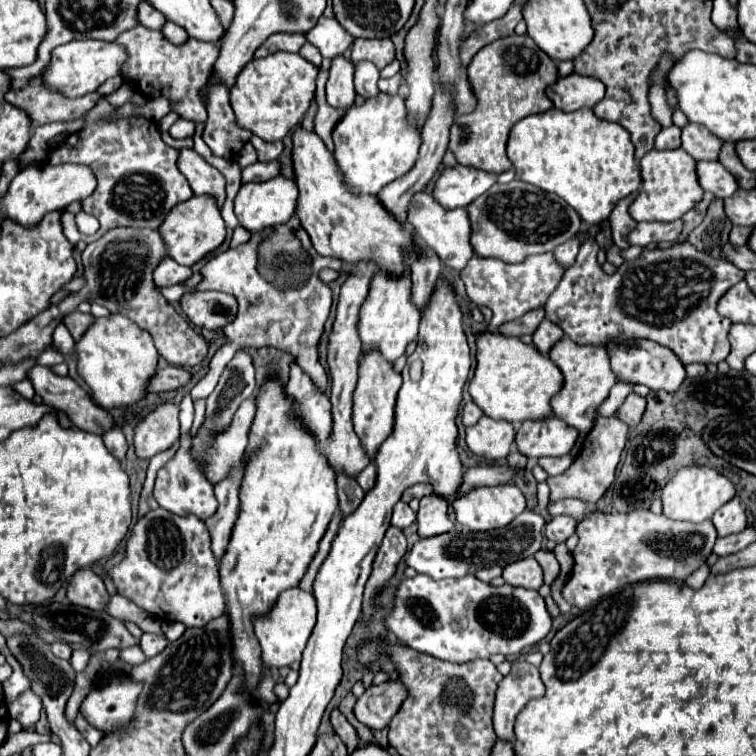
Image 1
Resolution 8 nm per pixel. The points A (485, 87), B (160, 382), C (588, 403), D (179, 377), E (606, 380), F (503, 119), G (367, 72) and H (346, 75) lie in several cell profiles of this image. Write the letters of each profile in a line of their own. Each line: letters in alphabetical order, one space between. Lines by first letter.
A F
B D
C E
G
H

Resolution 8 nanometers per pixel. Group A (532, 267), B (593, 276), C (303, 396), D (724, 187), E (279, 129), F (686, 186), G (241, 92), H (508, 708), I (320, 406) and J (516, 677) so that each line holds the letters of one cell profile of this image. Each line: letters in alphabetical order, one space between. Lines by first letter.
A
B
C I
D
E G
F
H J

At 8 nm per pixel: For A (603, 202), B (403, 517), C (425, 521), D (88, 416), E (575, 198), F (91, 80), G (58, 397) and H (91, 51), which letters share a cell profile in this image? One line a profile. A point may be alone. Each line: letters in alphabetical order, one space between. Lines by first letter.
A E
B
C
D G
F H

